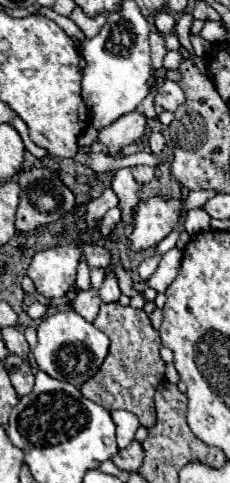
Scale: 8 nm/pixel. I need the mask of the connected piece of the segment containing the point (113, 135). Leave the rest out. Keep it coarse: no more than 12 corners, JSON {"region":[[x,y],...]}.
{"region":[[122,115],[98,131],[108,155],[138,143],[146,133],[146,117]]}

